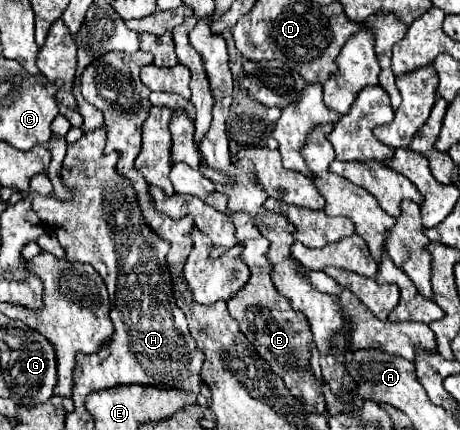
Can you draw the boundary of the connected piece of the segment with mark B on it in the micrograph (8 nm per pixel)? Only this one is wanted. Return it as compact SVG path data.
M264 237L244 241L242 259L250 267L252 277L246 283L246 287L242 287L242 291L228 301L228 311L232 319L238 321L240 331L246 335L246 339L258 343L256 351L264 357L264 361L272 367L272 371L284 379L292 395L302 399L304 409L310 413L324 413L322 381L316 379L310 369L310 349L312 349L310 327L304 315L292 311L290 301L276 291L270 279L270 263L266 259L268 245L270 243Z

